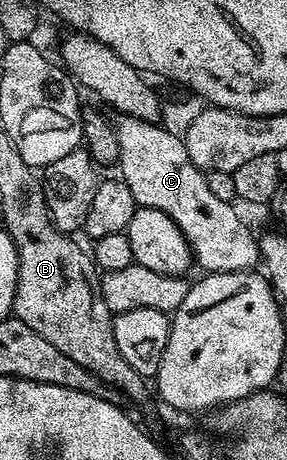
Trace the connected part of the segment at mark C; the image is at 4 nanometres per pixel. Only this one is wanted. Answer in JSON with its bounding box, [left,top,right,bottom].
[115,115,260,273]

